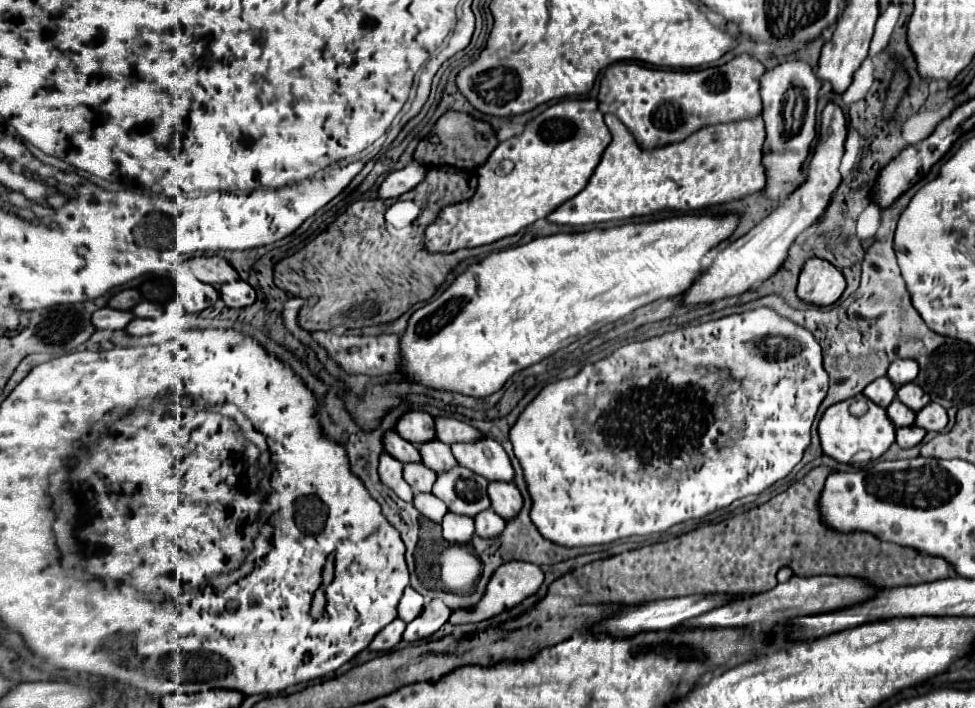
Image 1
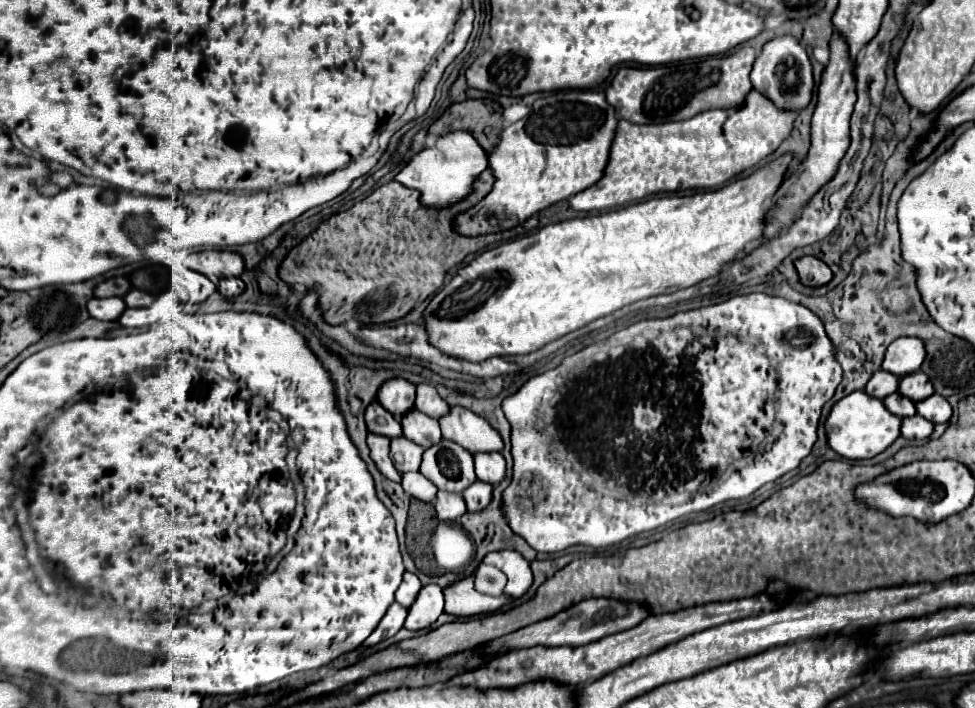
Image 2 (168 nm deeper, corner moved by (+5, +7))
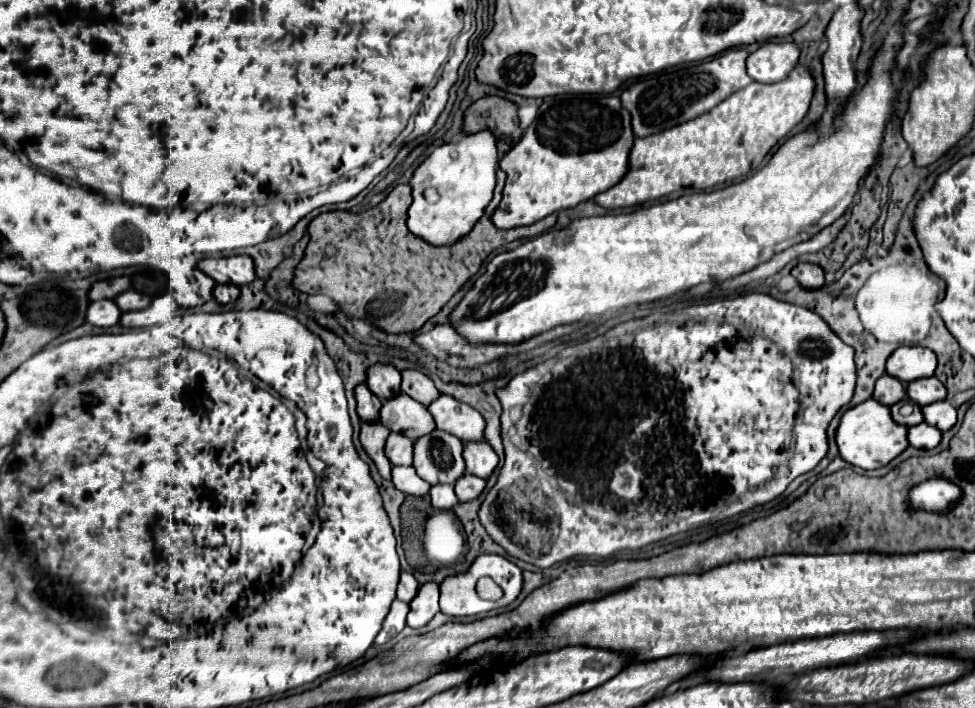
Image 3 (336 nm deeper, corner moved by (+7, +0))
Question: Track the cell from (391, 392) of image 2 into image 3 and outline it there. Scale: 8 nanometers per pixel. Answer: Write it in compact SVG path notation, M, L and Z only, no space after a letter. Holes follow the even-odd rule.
M372 365L368 369L368 389L372 389L372 393L382 399L382 401L390 401L398 391L400 391L400 371L392 365Z

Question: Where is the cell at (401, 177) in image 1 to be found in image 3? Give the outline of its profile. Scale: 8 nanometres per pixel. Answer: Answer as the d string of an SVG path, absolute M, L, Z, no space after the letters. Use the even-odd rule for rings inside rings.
M488 131L480 133L470 133L464 135L460 141L450 141L440 147L436 147L414 171L410 179L412 187L412 197L414 201L407 211L407 226L414 235L422 237L424 241L432 245L452 245L456 243L462 235L466 235L474 223L482 217L484 207L492 199L492 191L496 185L496 169L498 169L498 151L496 151L496 139Z

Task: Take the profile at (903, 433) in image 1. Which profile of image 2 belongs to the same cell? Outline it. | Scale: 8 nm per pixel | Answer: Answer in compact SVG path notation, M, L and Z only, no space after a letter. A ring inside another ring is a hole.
M912 416L902 420L902 436L908 440L926 440L934 432L934 424L922 416Z

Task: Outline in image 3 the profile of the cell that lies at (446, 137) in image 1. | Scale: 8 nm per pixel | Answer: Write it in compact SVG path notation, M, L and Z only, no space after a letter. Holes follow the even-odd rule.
M484 97L472 103L464 113L464 133L478 131L494 133L498 153L512 149L512 145L522 137L516 105L500 97Z

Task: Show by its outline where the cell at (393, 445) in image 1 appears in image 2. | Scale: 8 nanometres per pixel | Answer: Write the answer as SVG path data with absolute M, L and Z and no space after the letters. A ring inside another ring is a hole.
M374 400L366 408L366 426L368 426L370 432L382 434L382 436L388 436L388 438L402 436L400 422L390 412L386 412L378 400Z

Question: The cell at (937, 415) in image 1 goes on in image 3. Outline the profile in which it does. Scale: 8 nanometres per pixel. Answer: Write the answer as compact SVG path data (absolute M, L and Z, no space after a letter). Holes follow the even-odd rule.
M946 399L922 407L922 415L928 425L938 427L940 431L948 431L956 423L956 409Z

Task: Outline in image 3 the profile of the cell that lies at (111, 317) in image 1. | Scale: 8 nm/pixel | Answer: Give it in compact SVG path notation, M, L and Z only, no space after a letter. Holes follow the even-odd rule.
M96 301L90 303L88 313L86 313L86 321L96 325L96 327L112 327L120 321L122 311L118 309L118 305L114 301Z

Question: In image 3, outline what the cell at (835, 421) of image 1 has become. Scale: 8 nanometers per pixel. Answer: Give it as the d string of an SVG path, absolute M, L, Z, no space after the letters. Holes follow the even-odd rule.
M868 399L856 407L850 407L842 415L840 425L836 429L836 445L838 445L840 457L846 463L862 469L878 469L890 463L896 455L900 455L908 447L906 431L908 429L904 425L898 425L892 421L890 409L886 405L874 399Z

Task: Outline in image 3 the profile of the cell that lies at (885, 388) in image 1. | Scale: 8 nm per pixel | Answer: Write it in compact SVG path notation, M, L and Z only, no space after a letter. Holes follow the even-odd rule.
M882 375L878 381L876 381L876 387L874 387L874 393L872 397L882 403L882 405L894 405L898 401L902 401L906 397L906 389L904 385L892 377L892 375Z

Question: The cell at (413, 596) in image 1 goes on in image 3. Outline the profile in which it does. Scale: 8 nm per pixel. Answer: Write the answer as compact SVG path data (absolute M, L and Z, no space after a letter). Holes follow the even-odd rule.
M402 571L402 575L400 575L400 585L398 585L398 599L404 601L404 603L410 603L410 601L416 597L418 587L420 587L418 581L416 581L410 573Z

